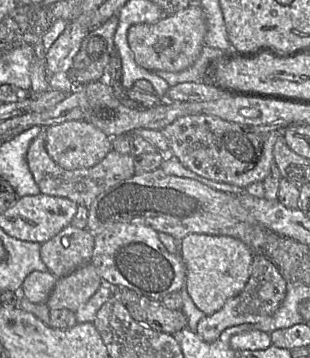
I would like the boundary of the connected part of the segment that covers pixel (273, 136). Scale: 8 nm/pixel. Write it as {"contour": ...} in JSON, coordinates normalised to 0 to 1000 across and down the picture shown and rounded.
{"contour":[[[616,318],[571,330],[561,341],[519,363],[532,380],[548,427],[568,436],[584,458],[619,480],[658,497],[739,511],[777,525],[842,506],[861,494],[884,458],[881,413],[900,380],[939,352],[932,341],[894,338],[865,349],[774,349],[665,318]]]}

